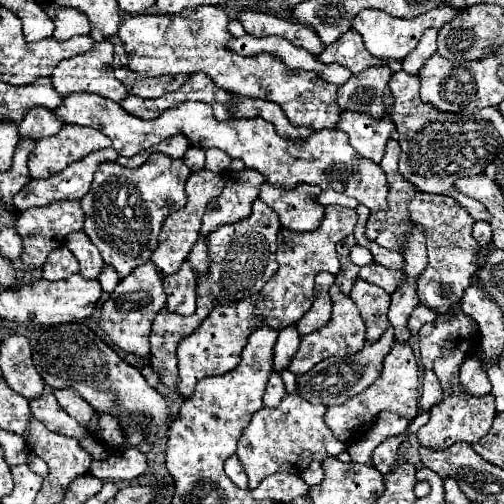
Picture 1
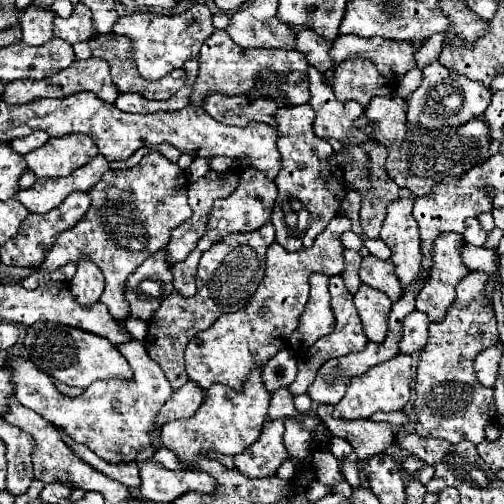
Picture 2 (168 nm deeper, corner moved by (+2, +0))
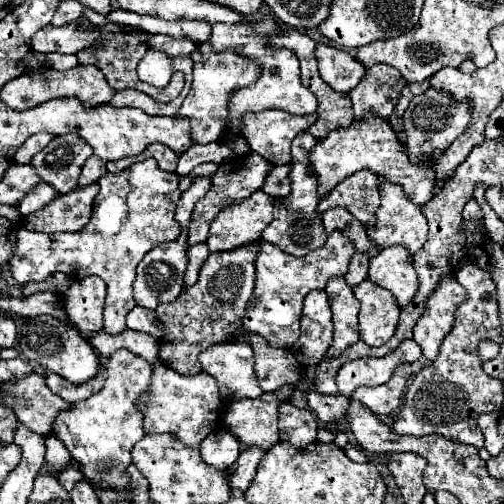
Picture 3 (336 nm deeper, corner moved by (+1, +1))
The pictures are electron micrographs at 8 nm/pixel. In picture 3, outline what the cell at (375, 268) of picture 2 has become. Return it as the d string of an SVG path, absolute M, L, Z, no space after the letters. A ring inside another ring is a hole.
M399 244L385 248L375 258L369 258L369 280L389 290L401 308L413 300L419 288L413 256Z

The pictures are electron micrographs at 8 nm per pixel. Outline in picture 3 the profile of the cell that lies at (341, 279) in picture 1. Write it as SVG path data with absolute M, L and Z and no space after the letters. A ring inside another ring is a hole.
M355 254L351 256L351 264L349 264L349 270L345 274L345 280L347 284L353 288L357 286L363 278L367 278L367 268L369 268L369 258L367 254Z

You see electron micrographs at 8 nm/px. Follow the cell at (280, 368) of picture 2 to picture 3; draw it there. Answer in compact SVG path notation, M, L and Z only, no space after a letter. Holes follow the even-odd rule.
M283 386L255 400L243 398L231 402L223 412L223 422L243 446L257 446L269 450L273 448L273 444L279 442L279 430L277 430L279 402L291 396L291 392L293 390L289 386Z

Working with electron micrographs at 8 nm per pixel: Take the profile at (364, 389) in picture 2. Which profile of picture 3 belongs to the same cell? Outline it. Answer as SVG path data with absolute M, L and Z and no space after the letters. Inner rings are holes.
M403 364L393 372L389 382L375 388L357 388L351 398L363 402L377 416L387 416L397 410L409 376L411 376L411 366Z

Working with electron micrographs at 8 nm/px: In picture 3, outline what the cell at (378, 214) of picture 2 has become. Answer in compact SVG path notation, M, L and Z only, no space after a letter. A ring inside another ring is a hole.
M367 170L347 176L343 184L339 184L325 200L319 202L319 216L331 208L343 206L359 222L371 226L375 220L375 210L379 208L379 180L379 176Z

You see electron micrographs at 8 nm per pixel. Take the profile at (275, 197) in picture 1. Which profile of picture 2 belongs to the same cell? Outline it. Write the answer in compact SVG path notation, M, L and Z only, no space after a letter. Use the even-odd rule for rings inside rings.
M298 105L290 109L278 107L278 151L282 155L282 169L274 179L278 187L278 199L274 201L272 209L272 225L276 229L276 241L288 251L310 247L314 237L324 231L334 215L338 215L342 197L346 195L326 165L332 145L326 139L316 137L312 123L314 109L310 105Z

